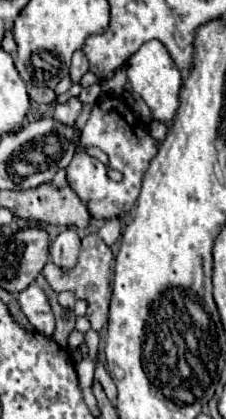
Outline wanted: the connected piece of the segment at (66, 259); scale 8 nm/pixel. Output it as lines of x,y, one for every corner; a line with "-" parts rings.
65,229
63,233
59,233
55,237
55,241
51,243
53,263
63,267
63,269
71,269
77,263
79,245
81,245
81,239
79,239
75,229

